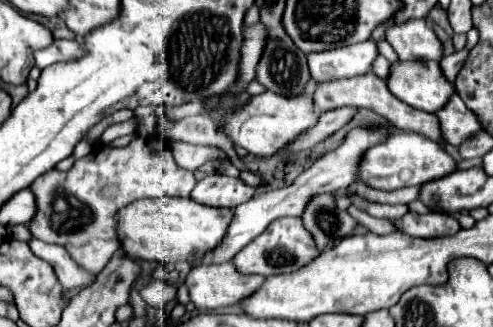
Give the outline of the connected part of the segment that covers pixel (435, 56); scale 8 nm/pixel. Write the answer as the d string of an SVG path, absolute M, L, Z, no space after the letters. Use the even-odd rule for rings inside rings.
M426 18L410 20L400 26L390 26L386 30L386 40L392 44L400 60L434 60L440 62L444 46L438 40Z

